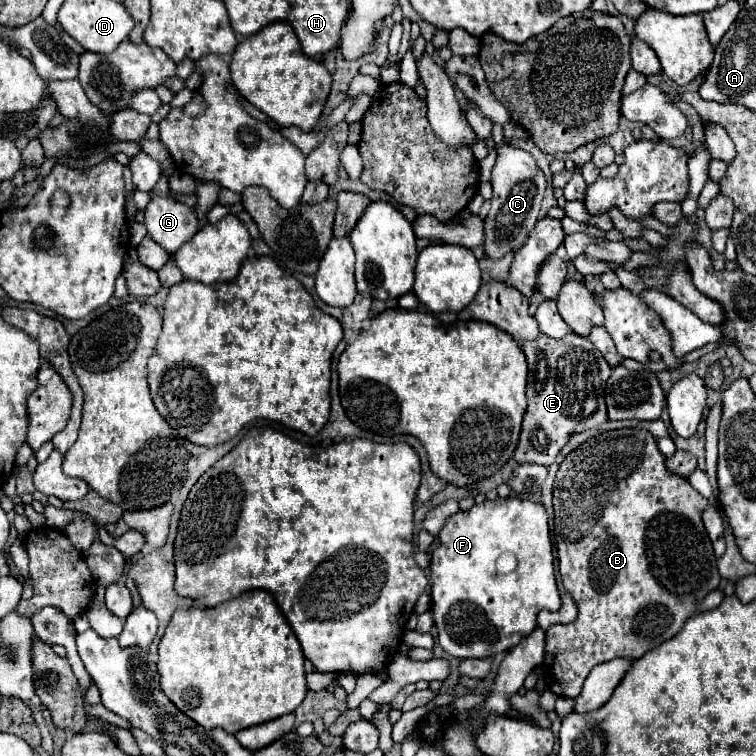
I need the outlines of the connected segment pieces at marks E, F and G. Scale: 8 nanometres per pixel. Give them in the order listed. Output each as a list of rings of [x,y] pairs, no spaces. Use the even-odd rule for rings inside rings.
[[[540,334],[538,340],[524,342],[522,350],[528,360],[528,410],[524,414],[514,458],[520,464],[534,462],[550,466],[572,434],[598,428],[608,420],[604,388],[610,368],[594,344],[578,334],[570,334],[564,340],[554,340]]]
[[[522,498],[486,500],[484,504],[476,504],[468,512],[454,514],[448,520],[448,524],[442,528],[438,538],[440,538],[440,546],[432,552],[432,564],[430,564],[430,582],[432,582],[432,608],[430,610],[434,614],[434,622],[438,628],[438,642],[448,654],[456,658],[488,658],[488,656],[506,652],[514,648],[524,636],[528,636],[536,628],[536,616],[540,610],[556,612],[560,608],[560,592],[558,592],[556,576],[554,576],[554,554],[552,554],[552,540],[550,540],[550,528],[548,528],[548,514],[542,504],[532,502],[532,500],[522,500]]]
[[[162,176],[154,188],[154,196],[146,208],[148,234],[172,256],[186,240],[198,232],[194,210],[169,195],[169,179]]]

